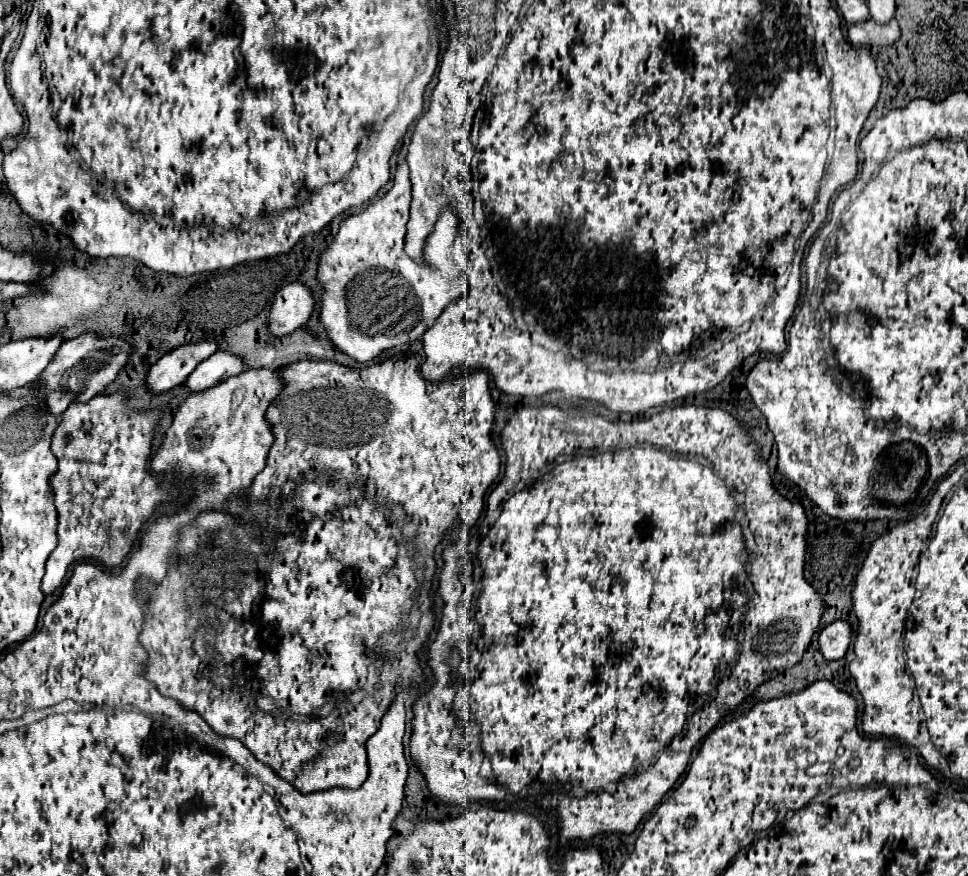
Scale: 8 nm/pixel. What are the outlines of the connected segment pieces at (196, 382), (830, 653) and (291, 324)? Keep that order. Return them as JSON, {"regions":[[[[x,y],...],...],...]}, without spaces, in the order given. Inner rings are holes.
{"regions":[[[[218,350],[194,368],[194,372],[184,382],[184,388],[188,388],[190,392],[202,392],[228,380],[230,376],[240,374],[242,370],[244,370],[244,364],[238,356]]],[[[836,620],[828,624],[818,636],[820,652],[826,660],[840,660],[844,658],[850,646],[850,624],[844,620]]],[[[292,282],[282,286],[272,302],[268,314],[268,330],[272,336],[286,336],[306,324],[314,308],[312,294],[304,288],[302,282]]]]}

